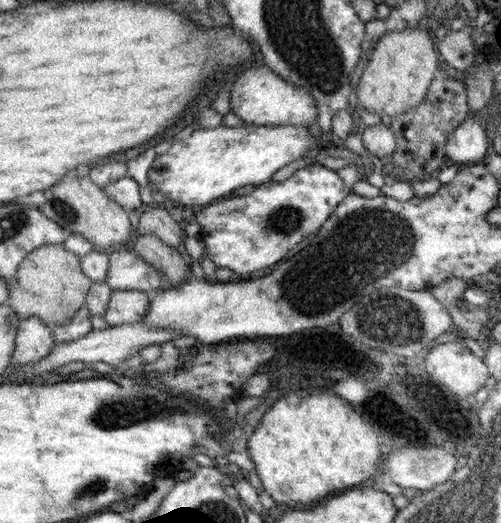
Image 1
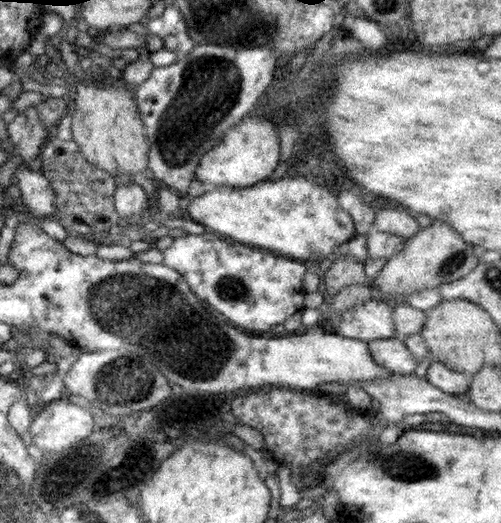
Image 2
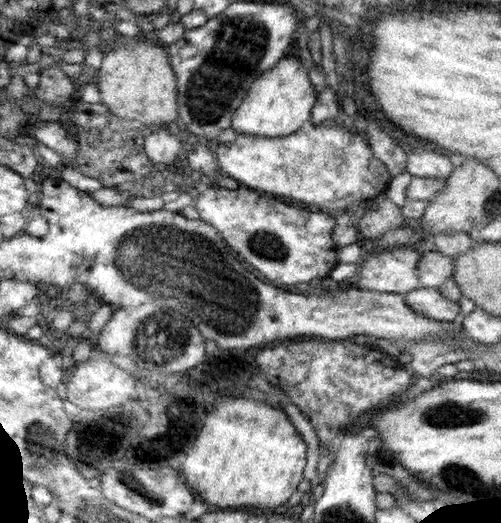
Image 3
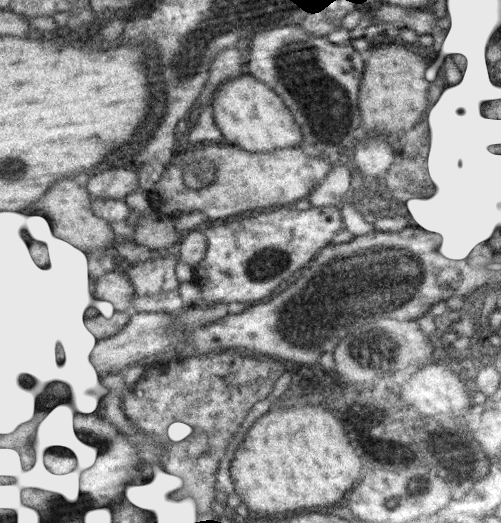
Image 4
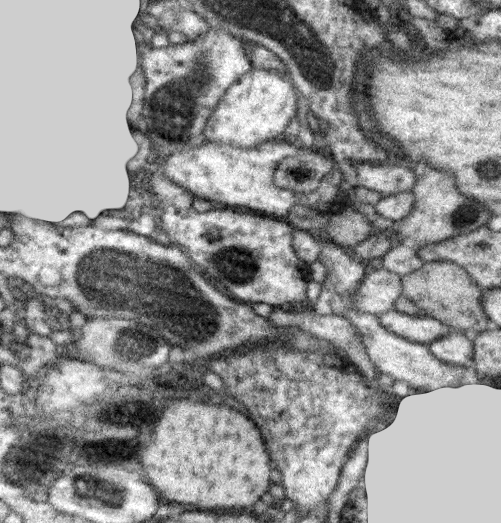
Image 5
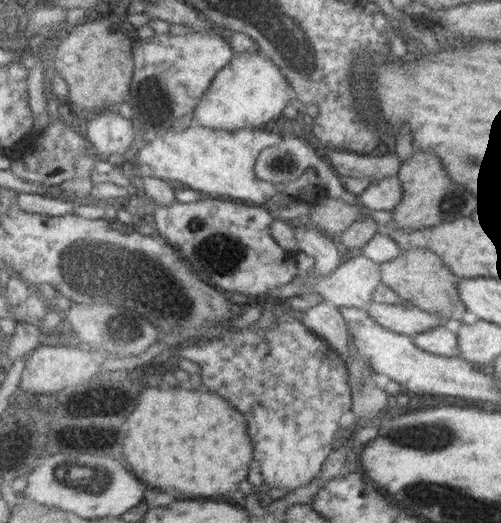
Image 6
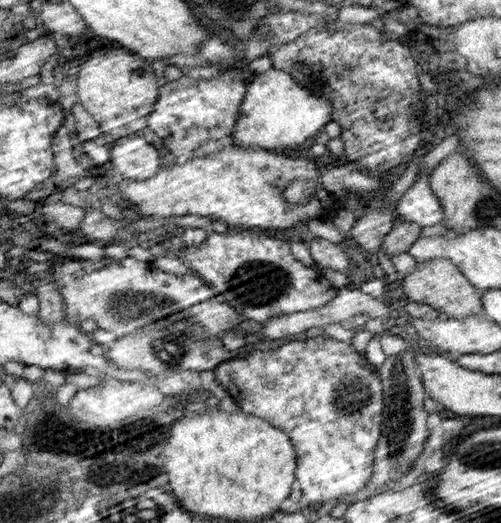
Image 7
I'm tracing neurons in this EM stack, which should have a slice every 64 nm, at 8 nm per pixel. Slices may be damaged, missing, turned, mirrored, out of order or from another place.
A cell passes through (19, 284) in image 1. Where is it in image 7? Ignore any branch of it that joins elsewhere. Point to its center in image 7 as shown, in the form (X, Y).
(440, 284)

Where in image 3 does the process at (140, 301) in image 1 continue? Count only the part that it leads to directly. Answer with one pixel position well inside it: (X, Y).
(430, 303)

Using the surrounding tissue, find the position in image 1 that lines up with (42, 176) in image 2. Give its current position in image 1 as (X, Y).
(464, 115)

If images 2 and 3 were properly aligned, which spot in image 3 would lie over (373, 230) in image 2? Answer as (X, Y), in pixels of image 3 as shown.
(407, 179)

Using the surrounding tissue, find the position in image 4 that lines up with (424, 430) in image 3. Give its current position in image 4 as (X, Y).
(112, 457)

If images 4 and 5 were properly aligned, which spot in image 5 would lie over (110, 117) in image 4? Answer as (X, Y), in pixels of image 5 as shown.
(390, 117)

